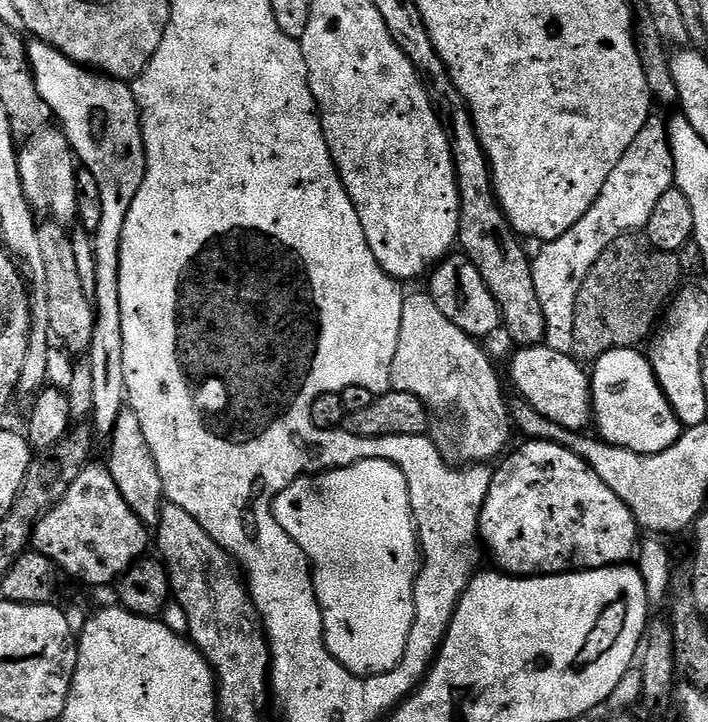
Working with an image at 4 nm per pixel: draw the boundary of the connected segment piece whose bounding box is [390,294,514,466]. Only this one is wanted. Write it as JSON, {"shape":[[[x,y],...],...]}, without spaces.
{"shape":[[[405,295],[398,350],[392,356],[391,387],[414,394],[427,406],[434,417],[436,447],[449,464],[487,465],[505,451],[512,432],[514,436],[514,421],[510,404],[504,401],[500,376],[491,358],[476,345],[479,343],[458,330],[438,310],[431,295],[423,295]]]}

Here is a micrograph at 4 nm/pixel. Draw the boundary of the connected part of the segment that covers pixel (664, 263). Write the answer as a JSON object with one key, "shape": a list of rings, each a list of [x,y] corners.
{"shape":[[[644,234],[620,236],[610,242],[578,294],[574,314],[575,359],[594,362],[615,348],[636,348],[644,339],[645,343],[681,287],[680,258],[675,252],[656,249]]]}

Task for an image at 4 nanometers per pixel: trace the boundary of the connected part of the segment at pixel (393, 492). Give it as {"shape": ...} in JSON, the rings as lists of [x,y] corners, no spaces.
{"shape":[[[360,456],[360,460],[348,460],[348,464],[296,472],[284,488],[272,492],[272,500],[268,500],[268,516],[272,516],[272,524],[288,536],[288,544],[292,544],[292,548],[300,552],[300,560],[304,560],[308,588],[312,588],[312,600],[316,600],[316,612],[320,612],[320,644],[324,644],[328,660],[332,660],[336,668],[344,668],[344,672],[348,672],[352,680],[360,680],[360,684],[372,684],[372,680],[396,676],[396,672],[404,668],[404,660],[408,660],[406,653],[412,648],[412,632],[416,632],[416,624],[420,624],[420,580],[424,580],[424,572],[428,572],[428,540],[424,540],[424,528],[420,528],[420,516],[416,516],[416,492],[412,492],[412,480],[408,480],[404,464],[392,460],[392,456]]]}

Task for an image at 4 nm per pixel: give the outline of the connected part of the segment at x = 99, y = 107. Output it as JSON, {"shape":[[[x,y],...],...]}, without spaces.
{"shape":[[[33,39],[27,45],[29,62],[32,65],[33,78],[38,92],[45,100],[53,117],[58,121],[64,136],[78,154],[81,165],[88,167],[90,175],[96,179],[96,188],[100,191],[100,221],[94,229],[93,250],[97,259],[97,296],[95,300],[96,325],[94,326],[93,342],[86,353],[86,361],[90,364],[94,376],[94,404],[91,423],[97,437],[111,437],[118,414],[126,411],[128,391],[126,390],[126,370],[122,370],[122,298],[120,297],[120,247],[122,246],[122,230],[126,226],[126,218],[130,214],[130,206],[134,206],[134,198],[142,186],[148,173],[148,156],[144,153],[144,135],[140,129],[140,107],[136,104],[136,93],[125,81],[103,74],[97,74],[82,64],[75,64],[66,58],[54,46],[45,40]]]}

